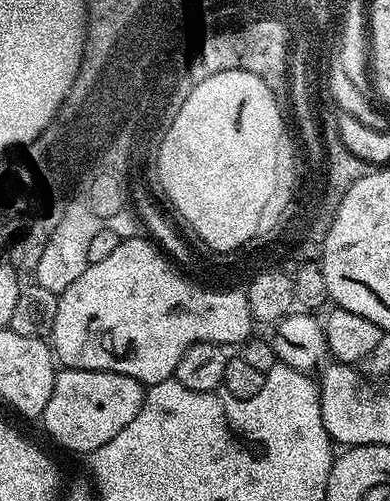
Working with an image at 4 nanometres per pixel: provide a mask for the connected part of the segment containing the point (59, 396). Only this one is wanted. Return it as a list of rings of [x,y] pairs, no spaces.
[[[61,369],[54,380],[54,392],[50,392],[50,404],[46,404],[42,415],[44,430],[58,445],[84,456],[91,455],[92,451],[102,448],[102,444],[114,440],[114,436],[138,416],[145,393],[143,382],[125,374]]]

